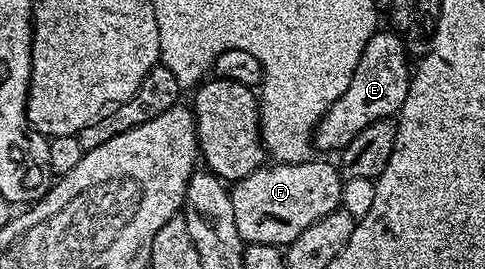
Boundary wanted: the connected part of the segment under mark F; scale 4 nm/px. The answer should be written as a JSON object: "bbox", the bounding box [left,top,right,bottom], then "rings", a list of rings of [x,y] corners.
{"bbox":[229,157,343,248],"rings":[[[317,157],[304,163],[275,162],[257,167],[229,188],[236,229],[247,244],[267,243],[276,248],[289,245],[308,225],[343,206],[342,183],[341,170]]]}

